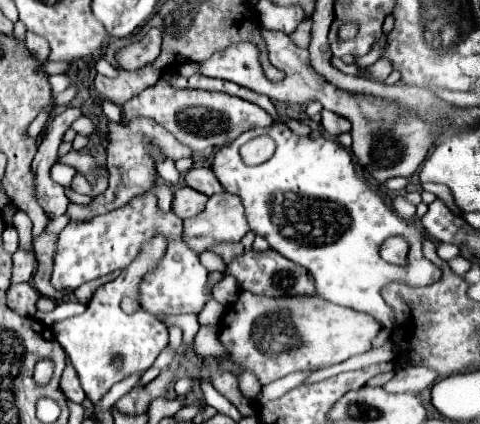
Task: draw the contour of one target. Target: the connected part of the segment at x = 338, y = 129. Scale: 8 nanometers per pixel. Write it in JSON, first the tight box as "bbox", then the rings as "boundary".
{"bbox":[321,111,351,137],"boundary":[[[321,111],[321,115],[323,115],[321,125],[323,125],[323,129],[325,129],[331,137],[337,137],[337,135],[341,135],[341,133],[351,131],[351,123],[345,121],[343,117],[339,117],[339,115],[335,115],[335,113],[329,113],[329,111]]]}

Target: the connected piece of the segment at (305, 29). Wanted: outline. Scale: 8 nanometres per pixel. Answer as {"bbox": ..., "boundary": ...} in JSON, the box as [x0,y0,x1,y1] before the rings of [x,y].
{"bbox":[289,19,311,49],"boundary":[[[307,19],[305,23],[301,21],[301,27],[297,27],[289,37],[293,39],[293,43],[295,43],[297,47],[307,49],[307,47],[309,47],[309,39],[311,39],[311,19]]]}

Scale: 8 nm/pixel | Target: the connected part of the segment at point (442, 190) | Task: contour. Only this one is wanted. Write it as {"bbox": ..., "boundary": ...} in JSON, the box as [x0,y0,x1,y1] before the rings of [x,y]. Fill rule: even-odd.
{"bbox":[421,183,462,215],"boundary":[[[422,183],[421,187],[423,190],[431,192],[438,198],[442,199],[449,209],[451,209],[455,214],[462,215],[461,210],[453,203],[453,197],[451,197],[451,192],[447,186],[437,183]]]}

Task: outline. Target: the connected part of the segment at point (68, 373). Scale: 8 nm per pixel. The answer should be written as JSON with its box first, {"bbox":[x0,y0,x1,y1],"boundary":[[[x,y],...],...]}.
{"bbox":[61,363,85,403],"boundary":[[[67,363],[65,369],[63,369],[61,391],[73,403],[83,403],[83,399],[85,399],[85,393],[81,389],[81,383],[79,383],[79,377],[77,377],[77,371],[73,371],[73,365],[71,363]]]}

